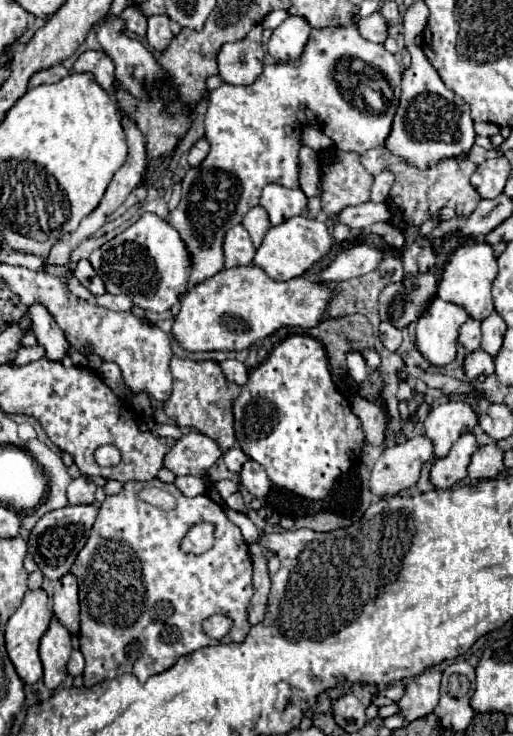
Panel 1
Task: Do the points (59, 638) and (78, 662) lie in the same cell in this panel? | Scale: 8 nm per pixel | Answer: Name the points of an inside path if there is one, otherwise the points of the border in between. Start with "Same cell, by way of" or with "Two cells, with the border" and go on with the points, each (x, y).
Two cells, with the border (70, 675), (68, 673), (68, 663), (71, 659), (72, 649)

